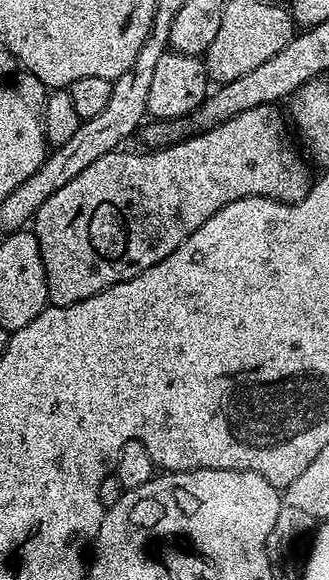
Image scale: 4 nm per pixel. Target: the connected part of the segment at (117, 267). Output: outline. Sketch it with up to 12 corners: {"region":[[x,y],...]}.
{"region":[[281,107],[109,152],[34,215],[49,303],[310,189]]}

